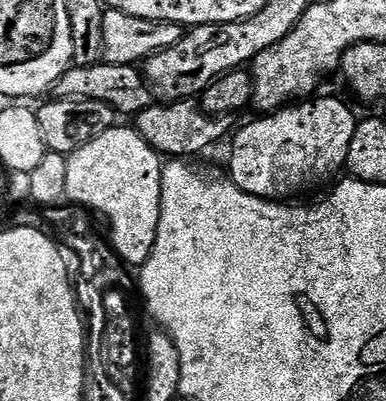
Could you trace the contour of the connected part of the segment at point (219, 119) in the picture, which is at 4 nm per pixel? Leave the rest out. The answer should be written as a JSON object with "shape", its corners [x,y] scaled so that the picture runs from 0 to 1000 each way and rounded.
{"shape":[[[500,244],[446,254],[399,254],[381,274],[355,282],[350,292],[350,317],[370,344],[370,354],[389,359],[409,384],[427,394],[500,394],[490,389],[510,389],[518,379],[557,367],[583,337],[591,342],[606,327],[609,307],[604,304],[609,304],[604,289],[539,289],[523,274],[518,257]]]}

